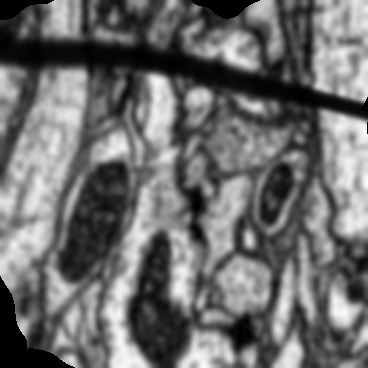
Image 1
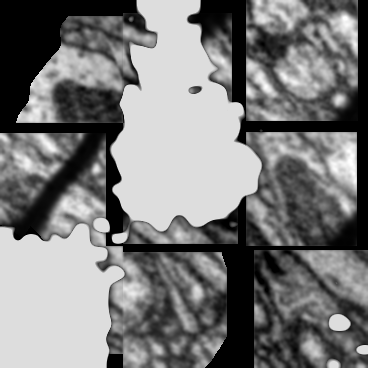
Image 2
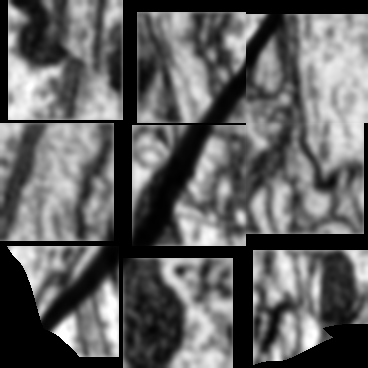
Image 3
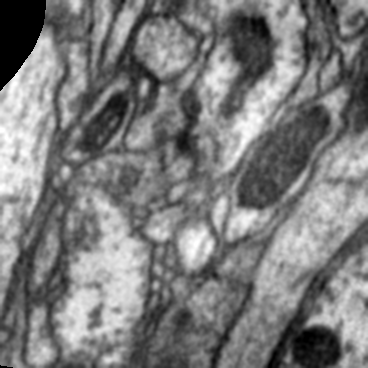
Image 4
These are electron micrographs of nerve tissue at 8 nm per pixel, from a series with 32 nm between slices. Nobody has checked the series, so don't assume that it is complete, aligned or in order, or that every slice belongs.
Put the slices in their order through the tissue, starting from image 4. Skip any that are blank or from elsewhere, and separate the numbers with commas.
4, 1, 2, 3

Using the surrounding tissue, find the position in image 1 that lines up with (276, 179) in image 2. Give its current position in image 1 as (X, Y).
(87, 276)

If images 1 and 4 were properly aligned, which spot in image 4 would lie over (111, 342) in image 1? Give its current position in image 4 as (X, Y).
(297, 43)

